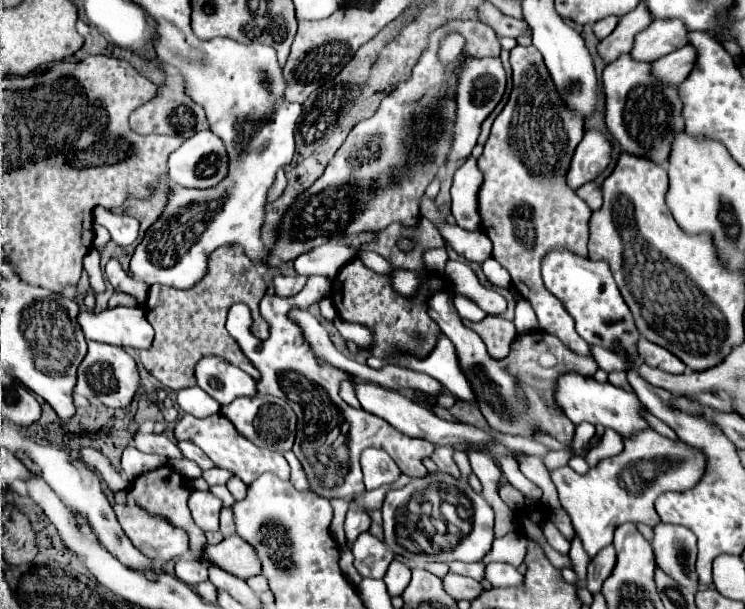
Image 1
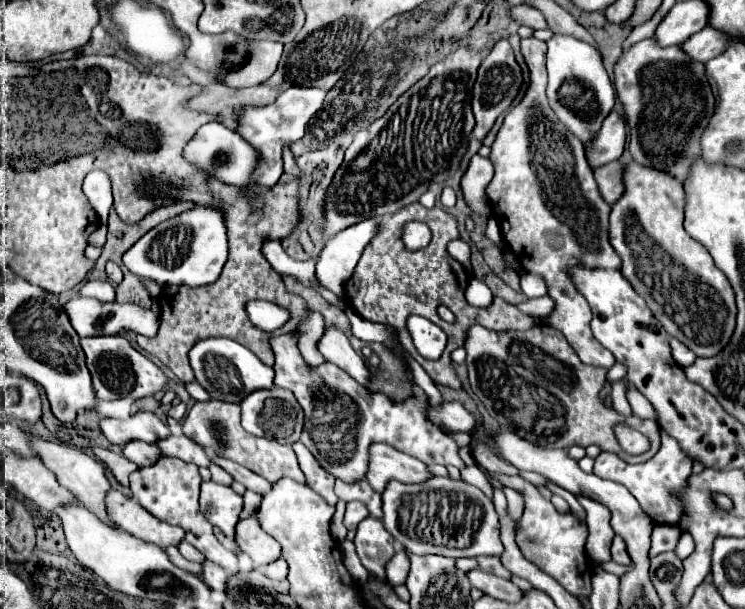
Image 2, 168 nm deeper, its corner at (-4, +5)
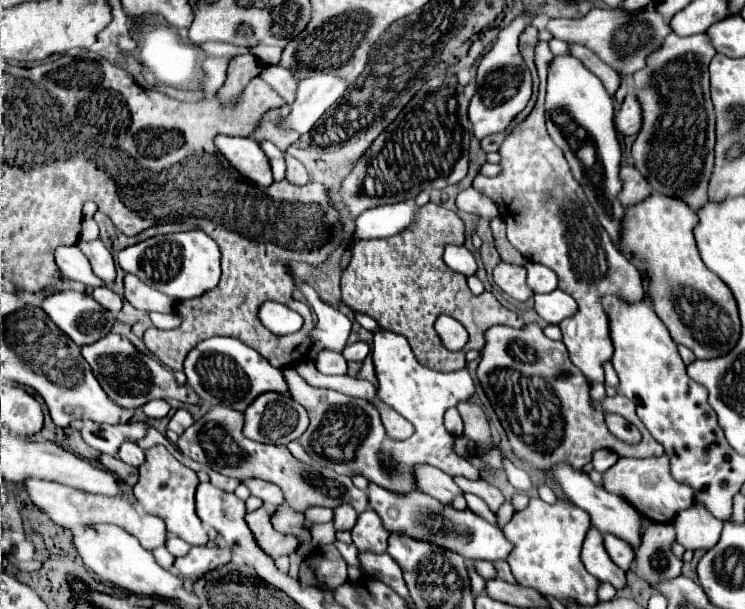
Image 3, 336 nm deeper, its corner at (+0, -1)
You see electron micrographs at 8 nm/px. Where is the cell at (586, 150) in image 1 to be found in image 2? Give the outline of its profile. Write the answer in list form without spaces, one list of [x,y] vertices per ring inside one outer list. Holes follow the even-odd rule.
[[[611,112],[601,126],[601,132],[593,136],[591,142],[587,142],[589,152],[585,152],[587,162],[591,170],[597,170],[603,164],[615,162],[625,148],[625,120],[617,114]]]

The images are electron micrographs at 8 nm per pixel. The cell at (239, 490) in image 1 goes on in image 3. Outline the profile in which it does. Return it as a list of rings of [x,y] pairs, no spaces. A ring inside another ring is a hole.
[[[251,478],[251,480],[245,480],[243,482],[253,496],[261,498],[263,502],[271,502],[275,506],[281,506],[285,504],[285,498],[283,498],[283,492],[279,486],[271,484],[271,482],[265,482],[265,480],[257,480],[257,478]]]

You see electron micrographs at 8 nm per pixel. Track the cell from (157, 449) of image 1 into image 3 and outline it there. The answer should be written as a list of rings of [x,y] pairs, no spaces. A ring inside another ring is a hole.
[[[85,420],[81,426],[81,436],[87,442],[87,446],[95,448],[101,454],[117,456],[117,450],[121,442],[125,440],[139,440],[145,436],[147,424],[145,422],[127,422],[127,424],[97,424],[91,420]]]

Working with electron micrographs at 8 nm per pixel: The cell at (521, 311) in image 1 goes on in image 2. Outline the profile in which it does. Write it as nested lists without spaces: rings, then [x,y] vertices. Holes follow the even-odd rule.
[[[523,274],[521,276],[521,290],[529,300],[531,298],[541,298],[541,296],[547,294],[545,282],[539,276],[533,276],[533,274]]]

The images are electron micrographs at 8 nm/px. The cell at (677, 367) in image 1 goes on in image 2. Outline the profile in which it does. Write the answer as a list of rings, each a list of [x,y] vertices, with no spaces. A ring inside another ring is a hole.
[[[669,338],[669,346],[671,346],[673,360],[675,360],[679,366],[689,366],[689,364],[693,364],[693,360],[697,358],[697,356],[693,356],[693,352],[691,352],[689,348],[685,348],[685,344],[681,344],[679,340]]]

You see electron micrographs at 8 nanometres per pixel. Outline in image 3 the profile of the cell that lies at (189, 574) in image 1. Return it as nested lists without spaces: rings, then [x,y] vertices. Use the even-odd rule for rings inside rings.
[[[169,536],[167,542],[165,542],[165,548],[167,548],[173,556],[185,556],[191,546],[189,546],[187,542],[183,542],[181,538],[177,538],[177,536]]]

